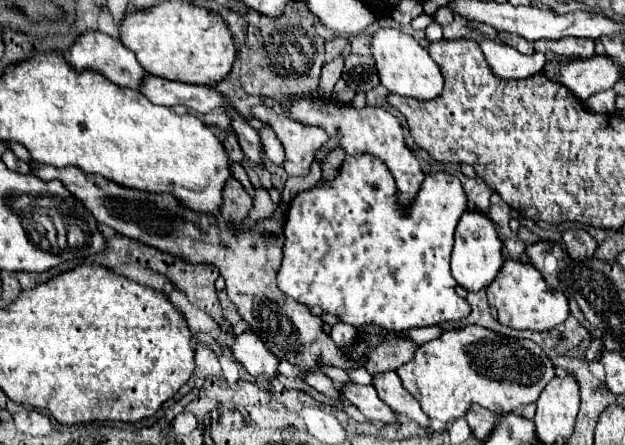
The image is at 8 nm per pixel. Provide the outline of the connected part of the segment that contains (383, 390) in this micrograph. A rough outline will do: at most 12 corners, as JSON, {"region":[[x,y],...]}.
{"region":[[395,371],[375,375],[379,397],[429,429],[431,419]]}

